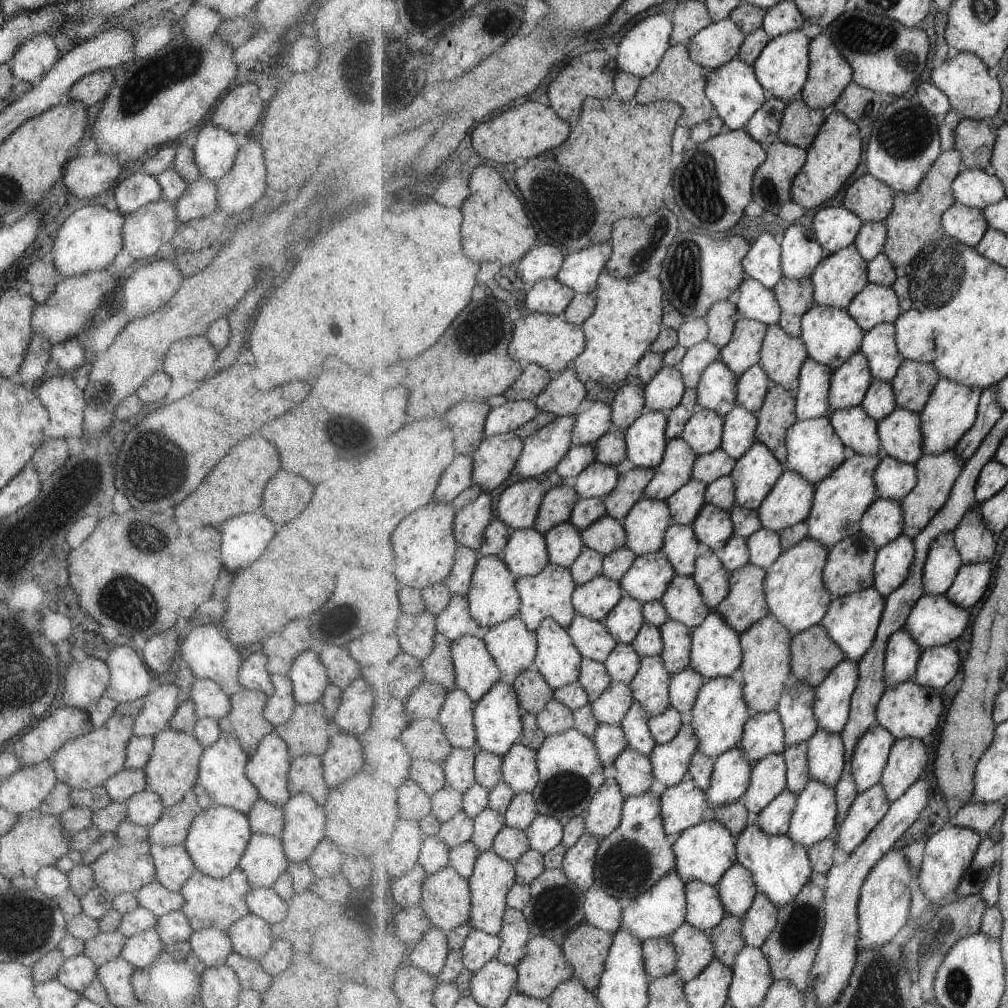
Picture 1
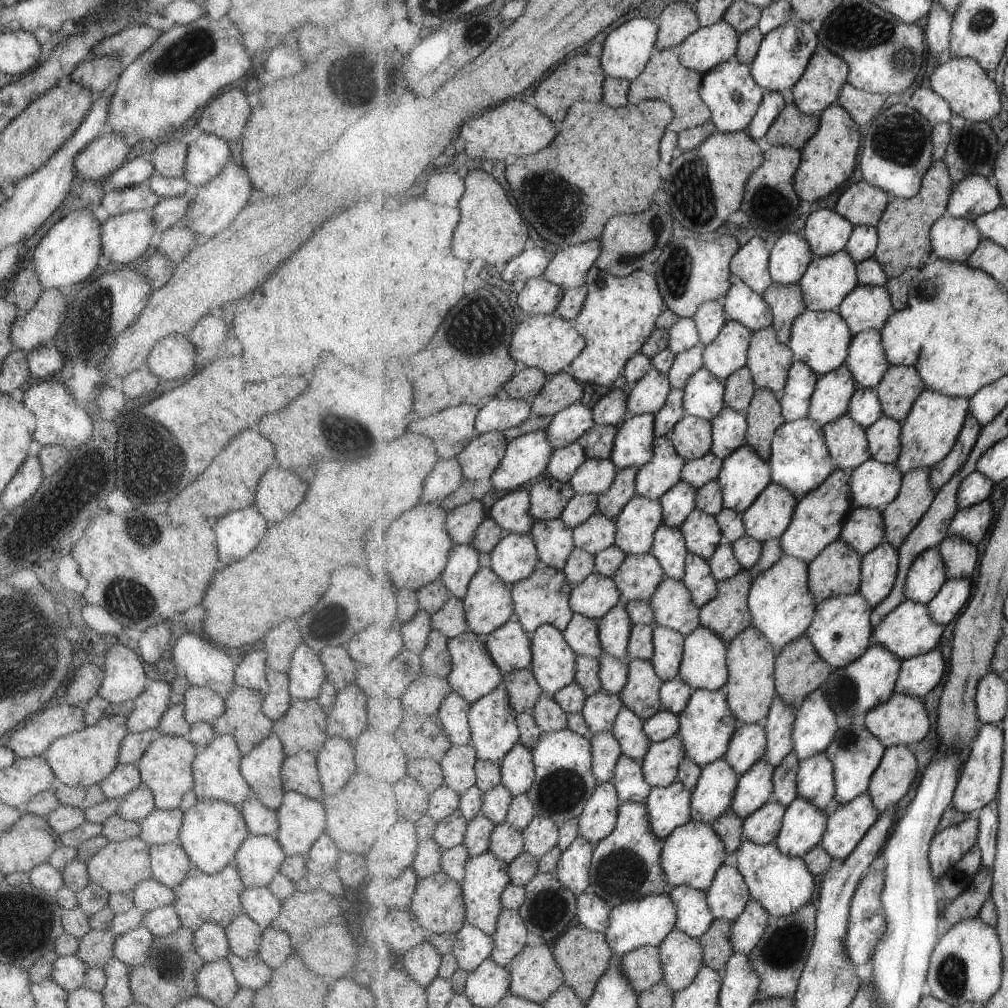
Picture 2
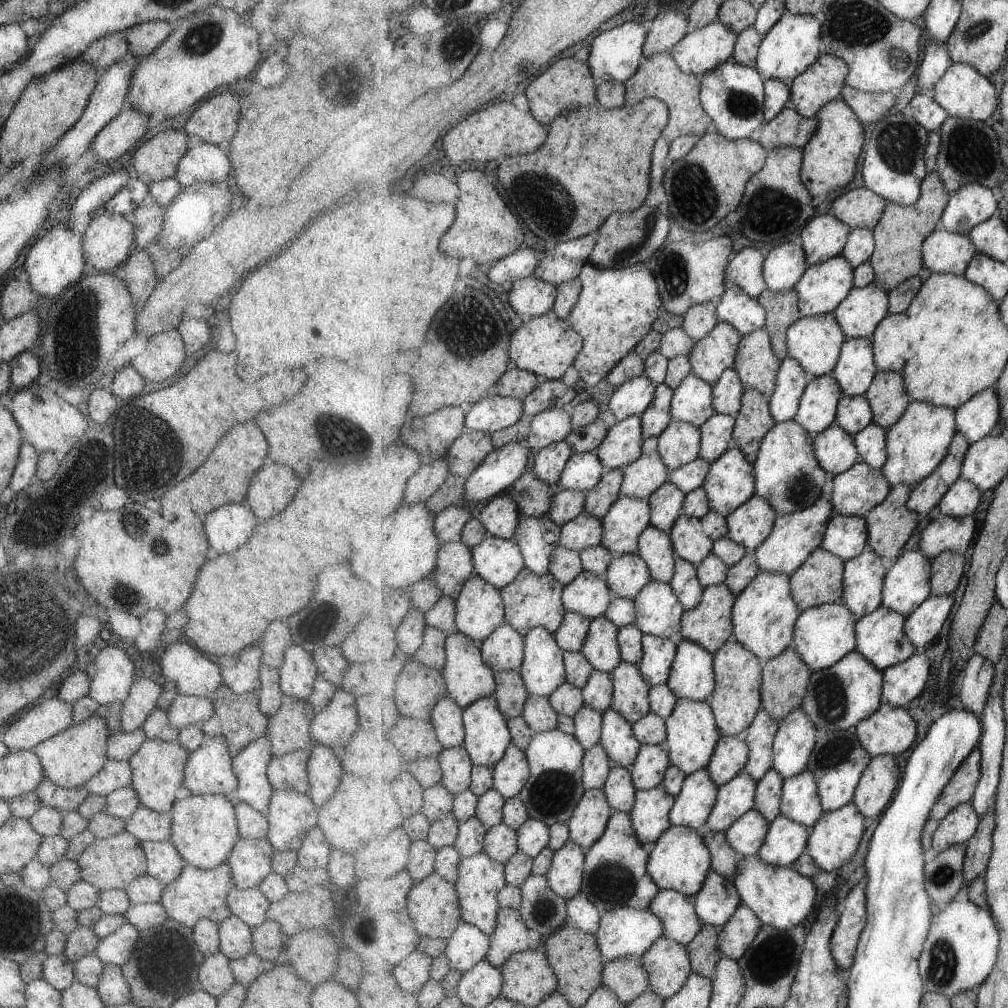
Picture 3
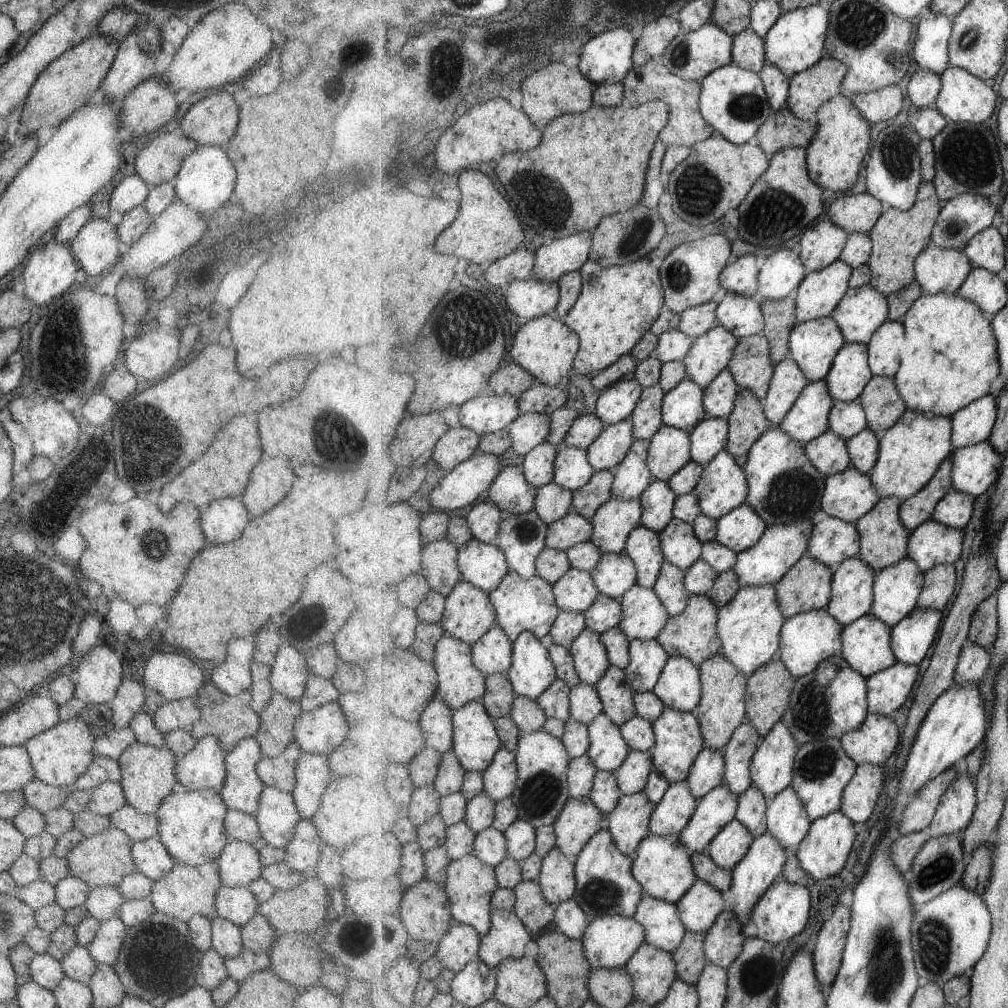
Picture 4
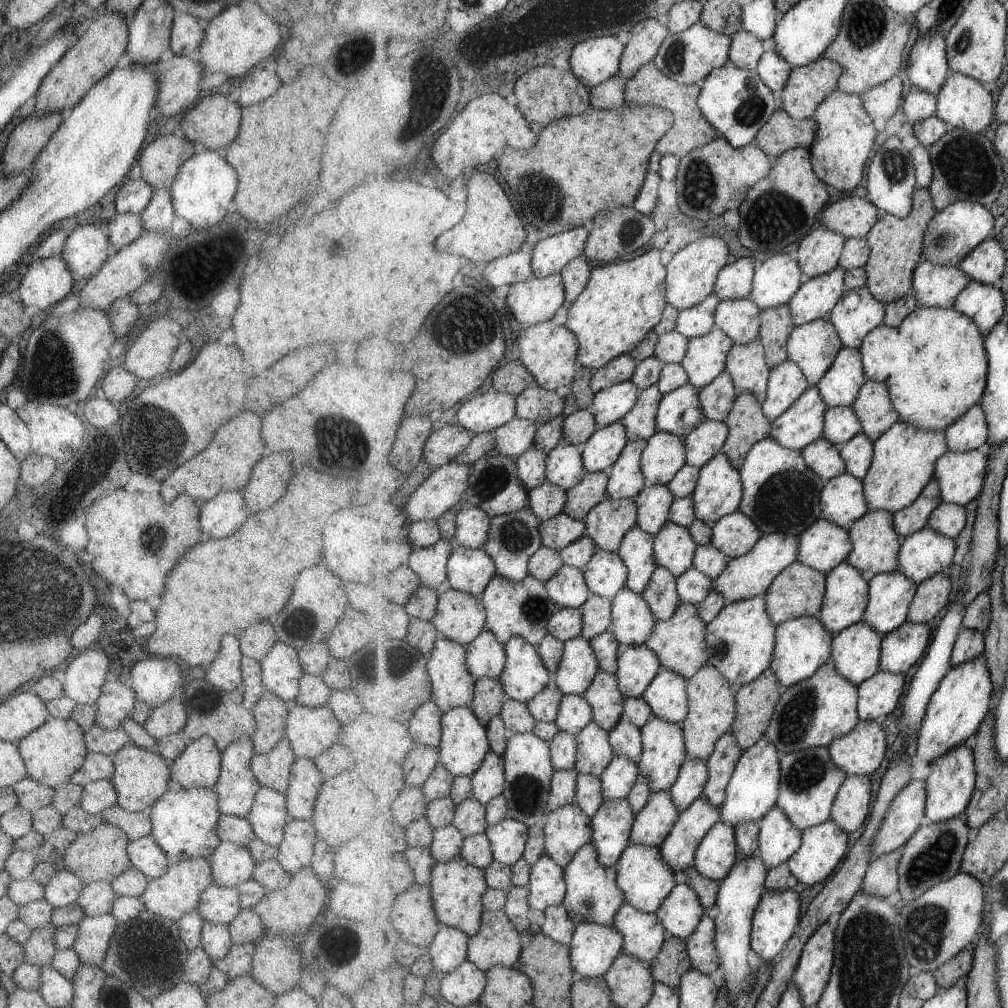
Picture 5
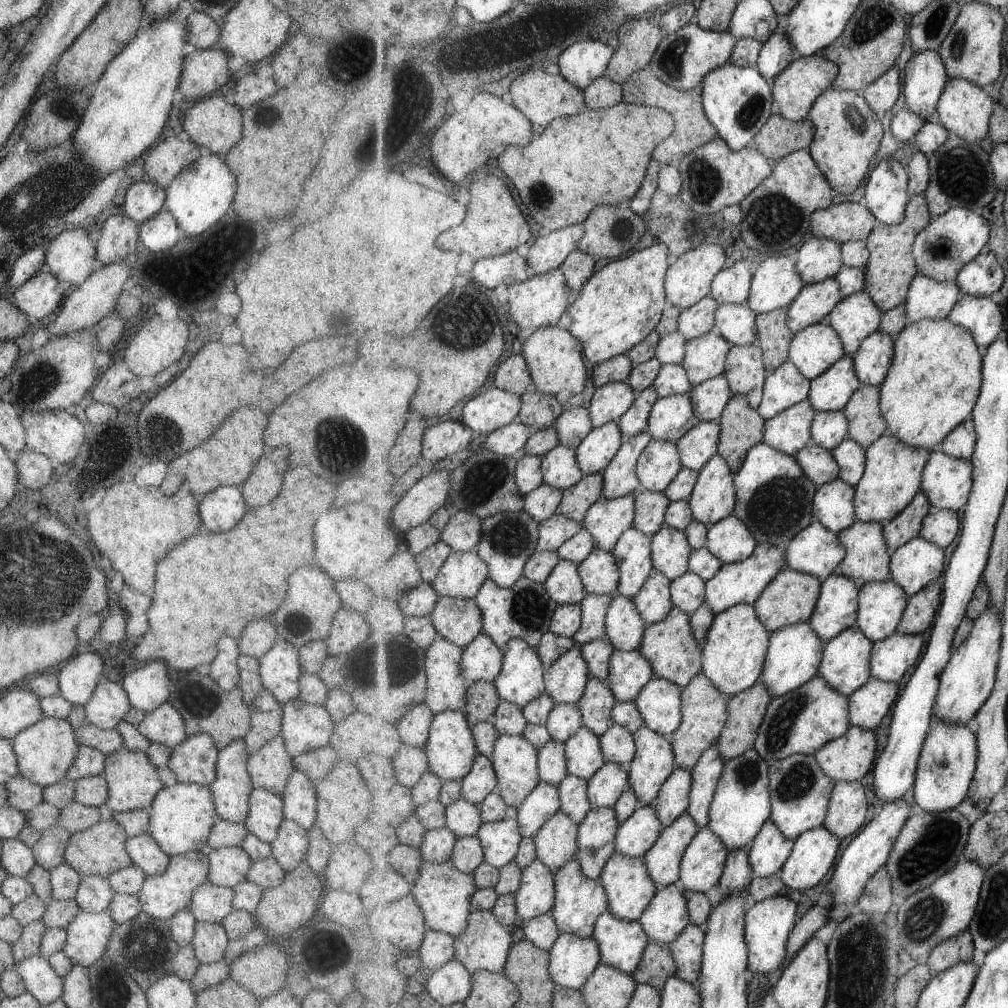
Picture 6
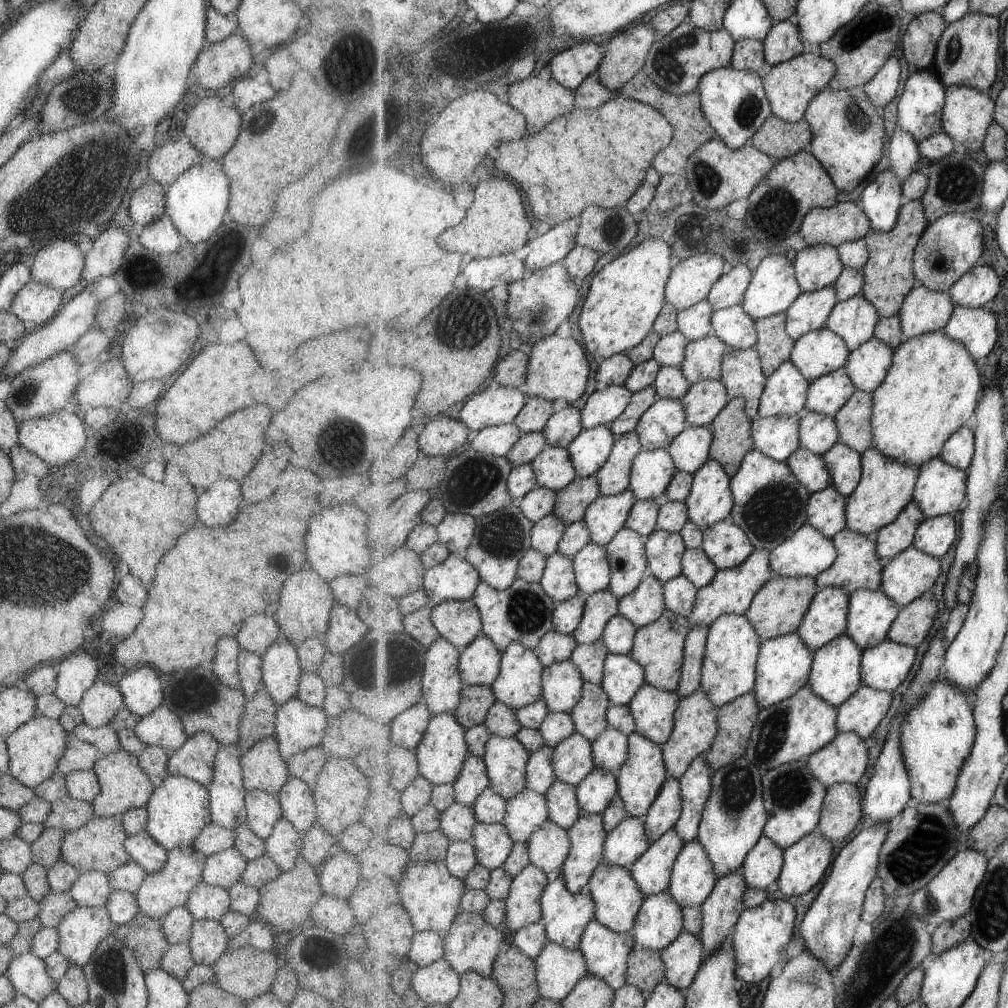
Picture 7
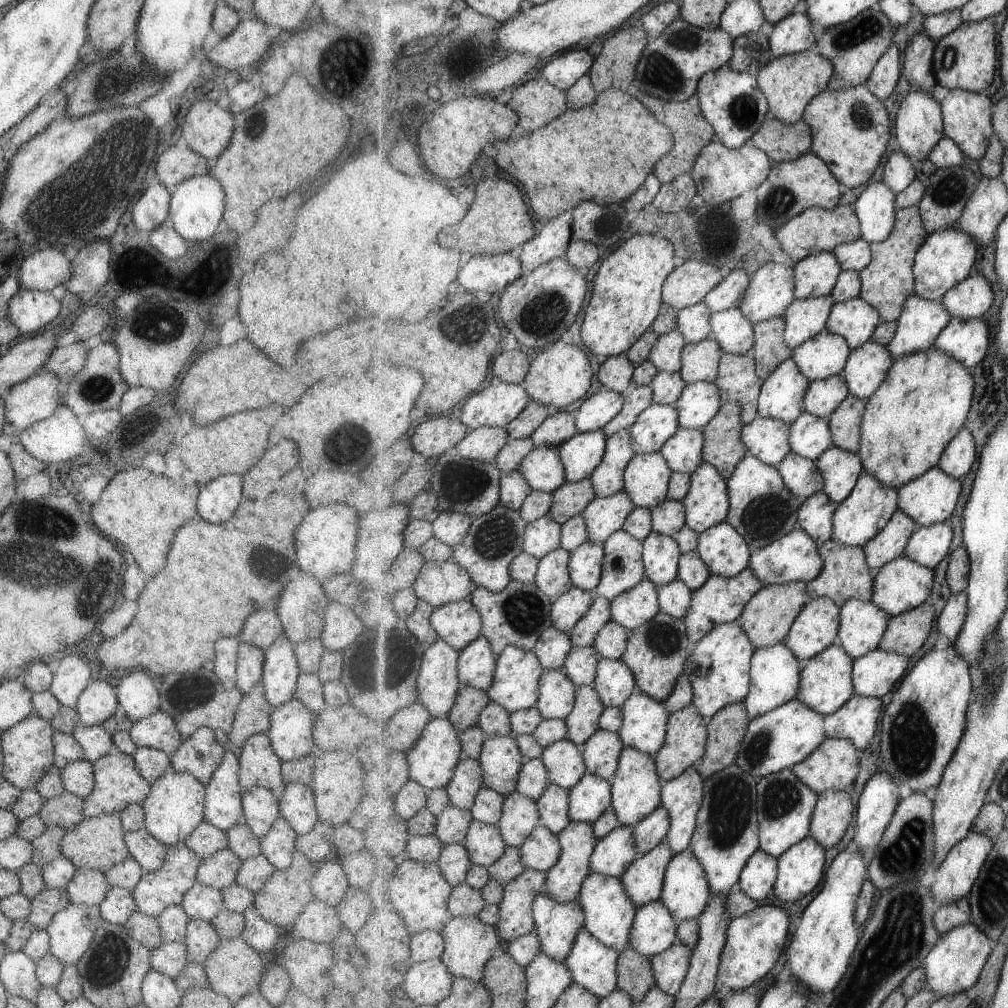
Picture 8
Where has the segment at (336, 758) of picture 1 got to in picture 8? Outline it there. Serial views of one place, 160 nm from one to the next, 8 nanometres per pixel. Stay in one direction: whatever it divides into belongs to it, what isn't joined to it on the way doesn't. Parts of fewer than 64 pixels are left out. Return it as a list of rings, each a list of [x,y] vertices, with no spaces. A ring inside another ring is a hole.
[[[287,784],[277,798],[279,817],[289,824],[295,835],[311,832],[318,819],[310,788],[307,785]]]

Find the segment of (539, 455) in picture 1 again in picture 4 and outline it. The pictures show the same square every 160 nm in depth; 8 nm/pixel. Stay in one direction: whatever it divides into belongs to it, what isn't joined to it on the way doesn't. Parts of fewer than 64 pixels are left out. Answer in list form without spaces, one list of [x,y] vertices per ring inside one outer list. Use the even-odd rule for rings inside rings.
[[[476,452],[468,461],[457,465],[447,476],[439,482],[430,495],[430,509],[442,511],[461,510],[477,502],[483,494],[488,494],[493,483],[504,472],[501,460],[491,453]]]

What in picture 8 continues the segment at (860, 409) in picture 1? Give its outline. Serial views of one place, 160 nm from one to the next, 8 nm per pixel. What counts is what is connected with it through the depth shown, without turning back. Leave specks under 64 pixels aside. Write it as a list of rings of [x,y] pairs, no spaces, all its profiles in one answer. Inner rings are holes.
[[[792,452],[781,462],[778,470],[795,496],[807,499],[824,492],[823,475],[817,463],[809,458]]]

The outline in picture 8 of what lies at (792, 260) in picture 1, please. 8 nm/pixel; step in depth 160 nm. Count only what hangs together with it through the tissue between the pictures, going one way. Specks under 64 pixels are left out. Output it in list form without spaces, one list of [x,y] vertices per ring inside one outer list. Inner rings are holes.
[[[765,263],[750,280],[750,288],[740,310],[755,326],[771,318],[783,317],[796,301],[796,271],[786,264]]]

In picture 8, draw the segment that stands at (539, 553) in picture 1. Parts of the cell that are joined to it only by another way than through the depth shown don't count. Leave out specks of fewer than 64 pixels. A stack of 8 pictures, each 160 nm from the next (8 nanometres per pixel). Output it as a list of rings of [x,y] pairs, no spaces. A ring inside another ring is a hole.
[[[451,561],[426,562],[421,575],[415,581],[414,588],[420,601],[426,601],[435,609],[448,604],[449,602],[466,600],[471,593],[474,583],[469,572],[463,570],[459,564]]]

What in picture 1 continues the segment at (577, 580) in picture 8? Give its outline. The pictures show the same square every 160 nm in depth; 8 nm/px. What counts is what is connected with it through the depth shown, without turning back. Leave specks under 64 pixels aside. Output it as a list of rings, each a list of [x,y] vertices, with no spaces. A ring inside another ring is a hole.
[[[661,550],[638,556],[620,583],[626,594],[645,604],[661,601],[676,575],[672,562]]]

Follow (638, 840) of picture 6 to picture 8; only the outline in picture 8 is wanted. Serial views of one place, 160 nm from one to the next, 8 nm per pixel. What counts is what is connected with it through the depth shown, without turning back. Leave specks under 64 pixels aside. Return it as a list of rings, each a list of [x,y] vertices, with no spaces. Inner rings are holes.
[[[622,825],[601,839],[589,860],[591,870],[611,878],[623,877],[639,858],[633,830]]]

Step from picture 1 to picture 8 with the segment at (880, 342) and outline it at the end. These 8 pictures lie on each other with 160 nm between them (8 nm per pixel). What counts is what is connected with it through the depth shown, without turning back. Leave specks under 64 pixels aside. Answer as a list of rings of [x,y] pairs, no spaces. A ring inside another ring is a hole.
[[[843,374],[811,381],[804,399],[804,412],[830,419],[831,414],[850,396]]]

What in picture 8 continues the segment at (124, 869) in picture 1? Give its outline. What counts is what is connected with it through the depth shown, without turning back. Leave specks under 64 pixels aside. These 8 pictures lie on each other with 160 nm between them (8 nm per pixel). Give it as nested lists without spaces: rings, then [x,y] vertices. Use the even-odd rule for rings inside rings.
[[[117,813],[99,814],[88,817],[67,830],[60,839],[60,856],[69,860],[73,866],[86,867],[105,873],[111,866],[124,862],[129,854],[124,846],[124,831]]]

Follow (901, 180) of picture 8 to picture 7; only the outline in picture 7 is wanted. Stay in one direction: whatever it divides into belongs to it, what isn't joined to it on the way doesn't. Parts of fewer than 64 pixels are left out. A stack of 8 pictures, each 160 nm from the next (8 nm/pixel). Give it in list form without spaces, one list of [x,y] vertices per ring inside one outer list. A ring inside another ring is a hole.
[[[897,125],[892,134],[889,145],[889,160],[891,170],[904,180],[917,168],[919,156],[922,156],[918,147],[918,140],[905,129]]]

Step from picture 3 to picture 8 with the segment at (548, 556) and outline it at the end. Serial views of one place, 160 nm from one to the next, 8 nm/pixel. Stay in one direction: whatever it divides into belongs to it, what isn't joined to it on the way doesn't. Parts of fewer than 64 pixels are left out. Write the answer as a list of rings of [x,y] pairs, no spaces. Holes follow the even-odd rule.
[[[497,506],[492,512],[475,518],[467,538],[454,547],[452,561],[469,572],[476,587],[502,592],[512,582],[510,567],[513,560],[524,552],[527,524],[520,510]]]

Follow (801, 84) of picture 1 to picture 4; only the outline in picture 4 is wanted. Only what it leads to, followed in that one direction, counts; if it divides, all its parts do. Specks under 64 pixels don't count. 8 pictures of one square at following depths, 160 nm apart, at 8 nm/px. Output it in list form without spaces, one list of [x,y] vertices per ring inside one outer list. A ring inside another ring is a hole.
[[[811,5],[788,13],[784,12],[764,38],[768,64],[778,66],[789,78],[816,65],[826,55],[829,27],[830,12],[823,6]]]

